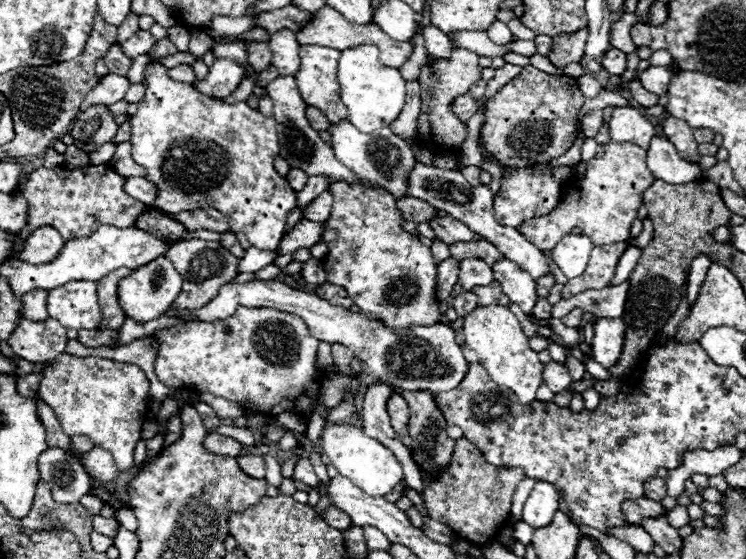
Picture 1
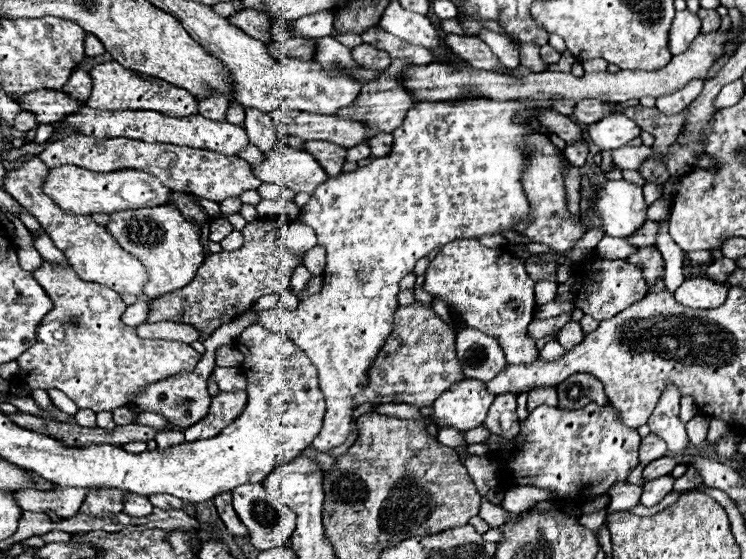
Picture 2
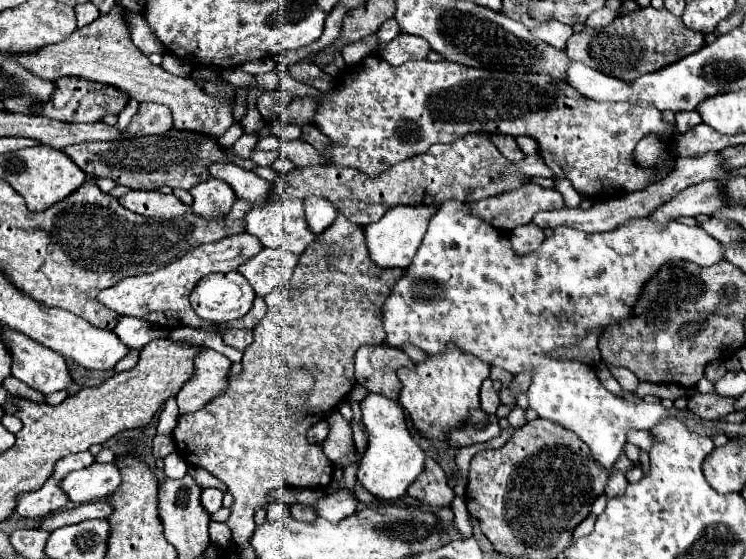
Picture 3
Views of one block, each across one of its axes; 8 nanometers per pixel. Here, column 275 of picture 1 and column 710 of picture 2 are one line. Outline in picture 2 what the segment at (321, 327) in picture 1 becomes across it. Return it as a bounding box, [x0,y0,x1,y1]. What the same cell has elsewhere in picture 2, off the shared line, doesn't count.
[674,278,730,310]

